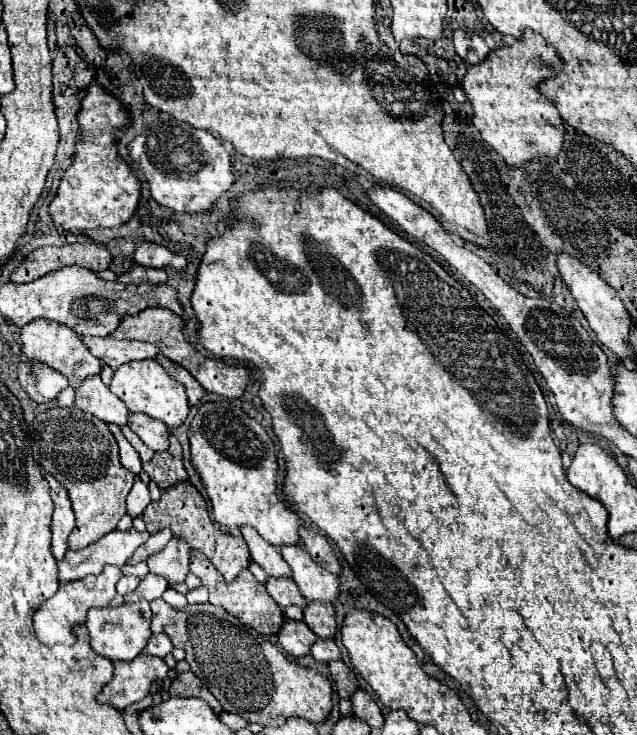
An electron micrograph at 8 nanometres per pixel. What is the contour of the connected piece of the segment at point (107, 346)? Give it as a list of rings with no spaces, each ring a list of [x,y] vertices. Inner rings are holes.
[[[83,336],[83,340],[91,350],[91,354],[97,356],[101,362],[109,364],[113,372],[125,362],[147,360],[159,354],[159,348],[155,344],[139,342],[139,340],[117,340],[113,336],[107,336],[107,338]]]

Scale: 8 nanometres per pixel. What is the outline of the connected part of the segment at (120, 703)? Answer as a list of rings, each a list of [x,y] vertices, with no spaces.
[[[139,654],[131,662],[115,662],[115,676],[99,694],[99,702],[107,702],[119,710],[143,700],[155,680],[167,678],[169,666],[159,656]]]

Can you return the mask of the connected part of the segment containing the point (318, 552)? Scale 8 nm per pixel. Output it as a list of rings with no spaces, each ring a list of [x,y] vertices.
[[[303,526],[299,530],[299,536],[301,536],[301,542],[303,542],[305,550],[311,554],[311,558],[319,566],[323,566],[325,570],[329,570],[331,574],[337,574],[337,576],[341,574],[341,564],[339,564],[335,552],[333,552],[329,540],[323,534],[319,534],[315,528]]]

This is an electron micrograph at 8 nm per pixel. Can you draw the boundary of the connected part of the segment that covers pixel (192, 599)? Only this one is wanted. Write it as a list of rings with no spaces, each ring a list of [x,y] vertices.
[[[199,586],[195,590],[189,590],[187,600],[189,600],[189,604],[205,604],[207,602],[207,596],[209,596],[207,588],[205,586]]]

